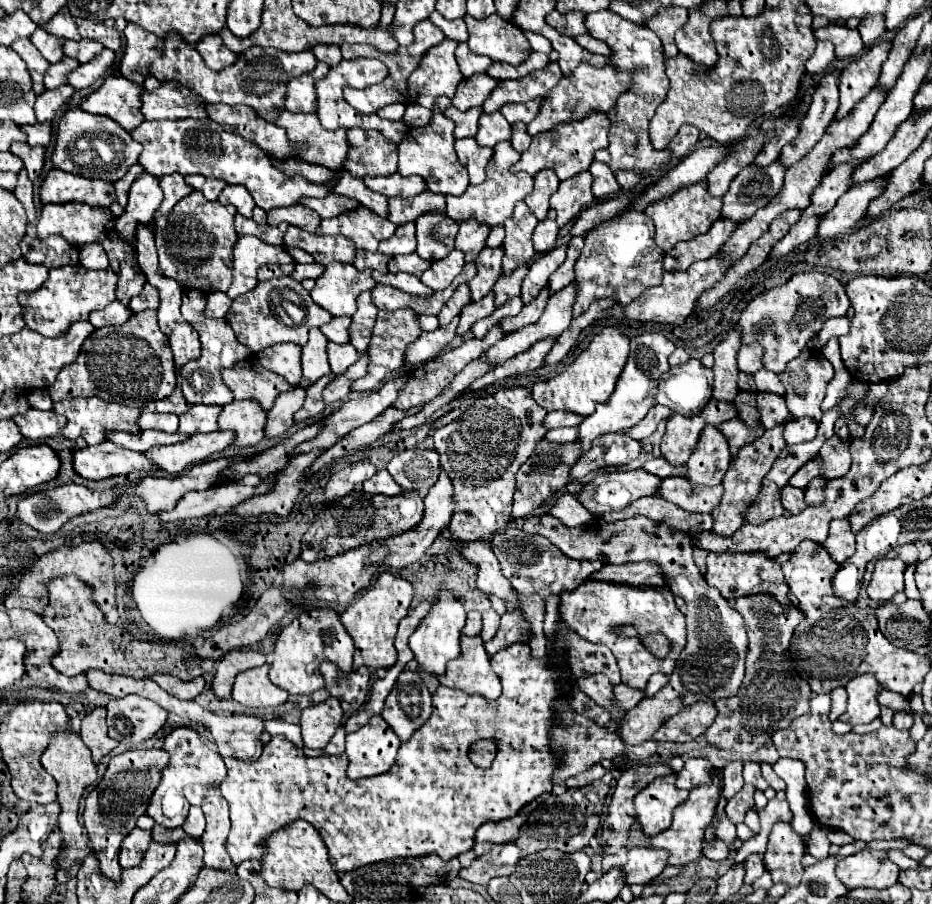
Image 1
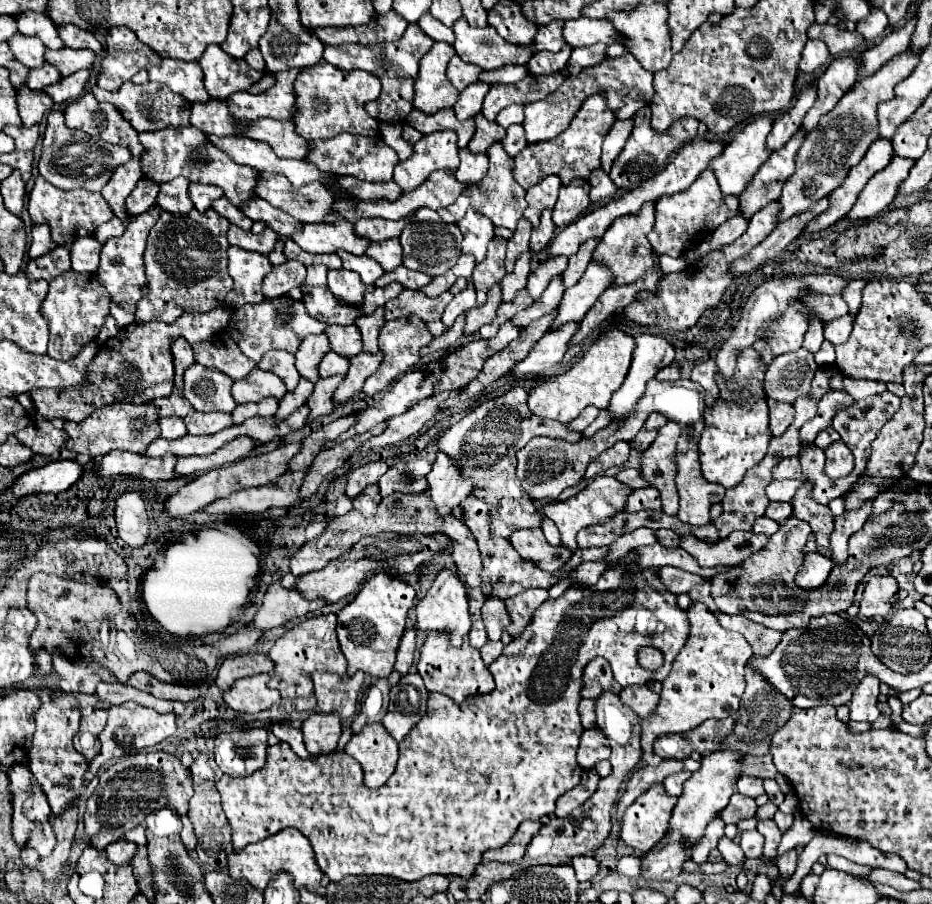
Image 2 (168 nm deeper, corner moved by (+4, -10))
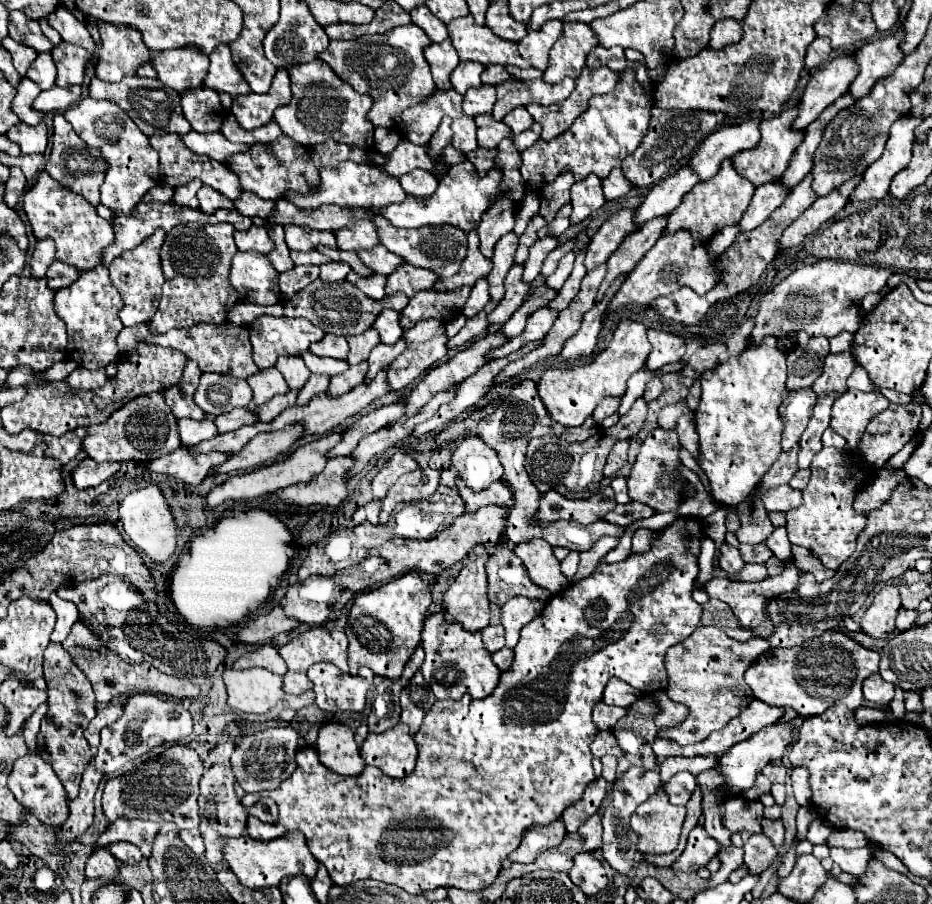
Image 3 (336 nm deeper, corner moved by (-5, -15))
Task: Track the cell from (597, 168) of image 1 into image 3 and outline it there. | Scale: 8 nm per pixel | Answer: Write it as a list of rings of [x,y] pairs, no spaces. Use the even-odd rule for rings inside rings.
[[[614,168],[610,176],[602,180],[602,188],[604,188],[606,200],[618,200],[632,190],[632,184],[626,180],[622,168]]]

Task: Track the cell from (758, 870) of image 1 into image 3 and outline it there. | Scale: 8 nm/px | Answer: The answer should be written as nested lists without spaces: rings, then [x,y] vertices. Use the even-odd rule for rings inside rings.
[[[710,796],[704,798],[702,802],[704,808],[704,828],[714,836],[722,846],[730,846],[730,832],[722,826],[722,812],[710,802]]]

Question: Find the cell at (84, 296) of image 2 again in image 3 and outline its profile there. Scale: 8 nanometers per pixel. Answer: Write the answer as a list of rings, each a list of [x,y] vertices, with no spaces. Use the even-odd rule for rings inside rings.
[[[106,266],[82,272],[80,278],[70,284],[70,288],[62,288],[56,292],[54,310],[68,326],[68,354],[78,366],[98,370],[106,368],[118,356],[116,336],[124,328],[118,318],[122,306],[124,302],[120,298],[120,292],[112,286]]]

